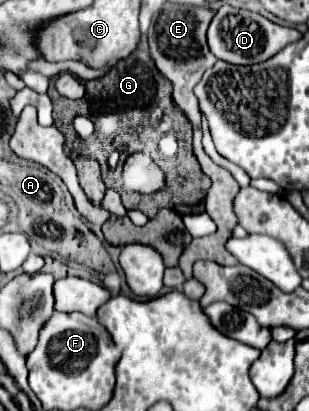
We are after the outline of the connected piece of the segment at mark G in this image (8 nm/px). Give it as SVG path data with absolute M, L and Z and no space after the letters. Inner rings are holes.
M142 39L138 51L130 55L128 59L120 61L116 67L112 67L104 77L86 81L86 111L82 111L86 117L90 117L96 125L94 135L88 141L82 141L74 127L72 127L72 101L62 97L54 87L54 77L48 87L48 95L54 103L54 125L66 135L66 147L72 155L92 157L100 163L104 171L104 179L112 183L112 173L108 171L108 155L118 149L120 145L126 145L126 155L134 151L150 151L152 159L162 167L166 173L166 187L150 193L150 195L128 195L124 191L124 207L126 209L138 209L146 213L148 217L154 217L158 209L170 207L180 215L188 213L202 213L204 211L204 199L210 189L210 177L206 177L192 153L192 125L186 119L186 115L174 105L172 99L172 85L166 77L160 75L154 61L148 55L148 43Z

